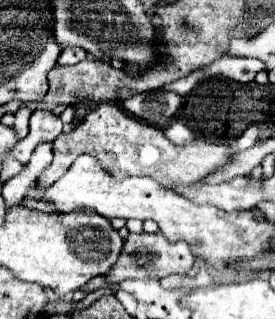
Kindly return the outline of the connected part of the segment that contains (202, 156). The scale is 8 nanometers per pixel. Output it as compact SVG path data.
M102 103L96 111L88 113L88 117L72 133L58 135L54 141L54 161L38 177L38 181L46 181L46 185L50 185L50 181L58 181L58 177L66 173L66 169L80 153L98 157L98 161L102 161L102 165L106 165L106 169L110 169L110 173L114 173L118 179L130 175L148 175L166 187L172 187L174 183L202 181L232 159L230 145L214 145L206 141L174 145L162 135L158 127L126 115L126 111L122 111L116 103Z

